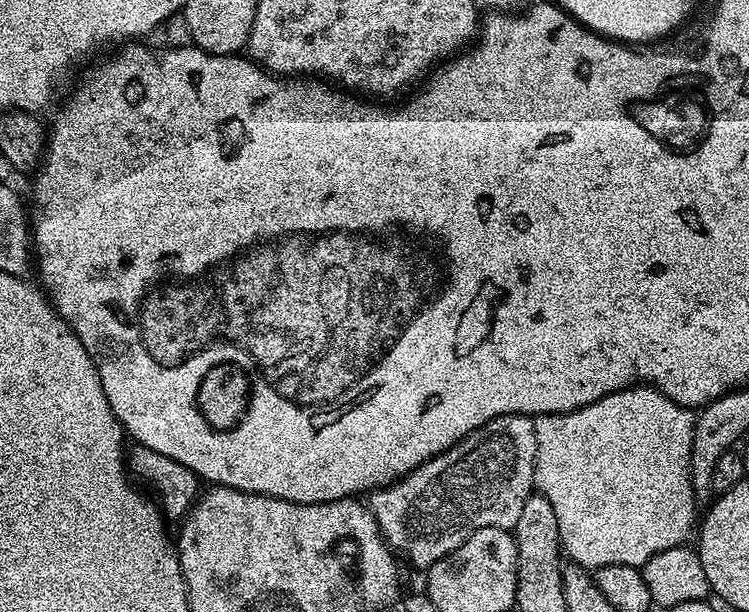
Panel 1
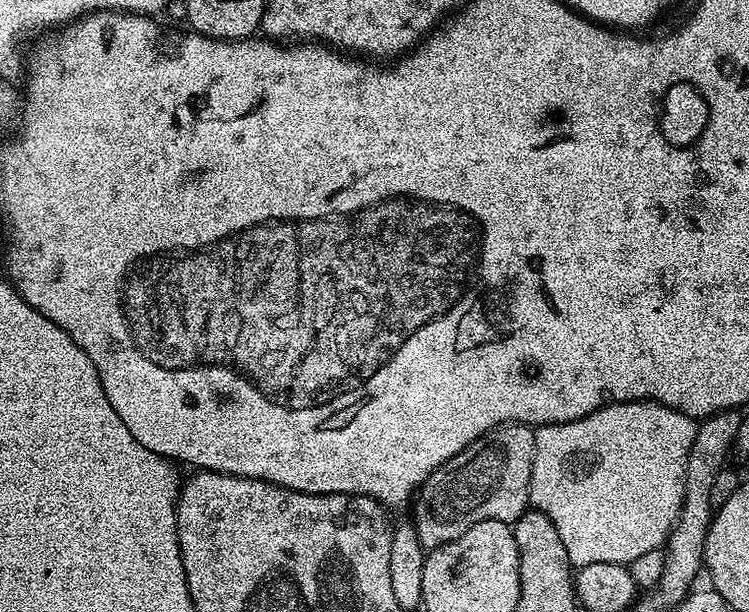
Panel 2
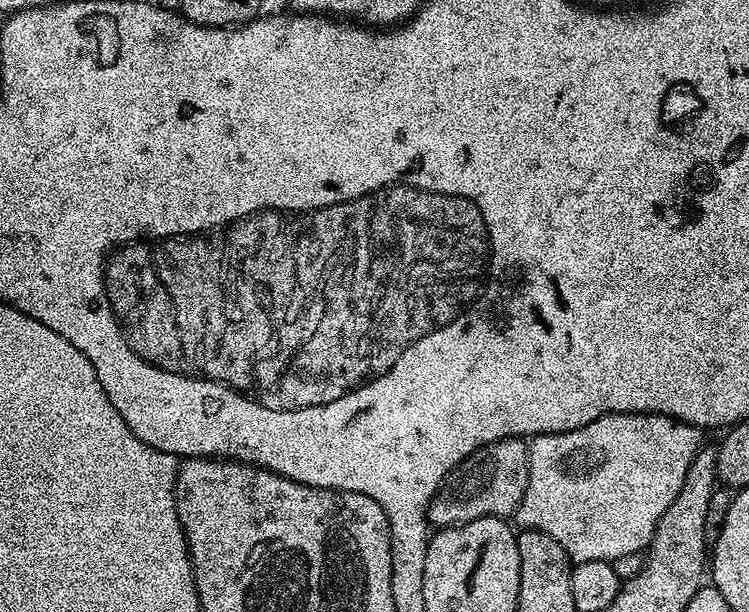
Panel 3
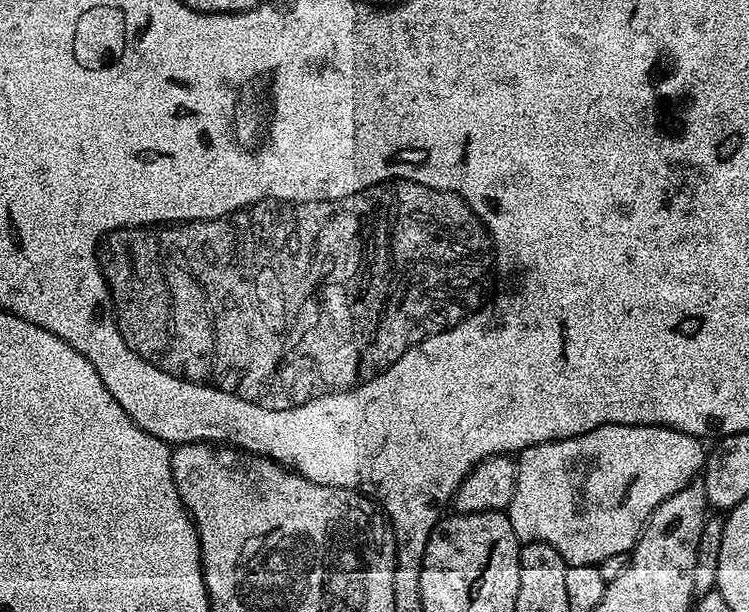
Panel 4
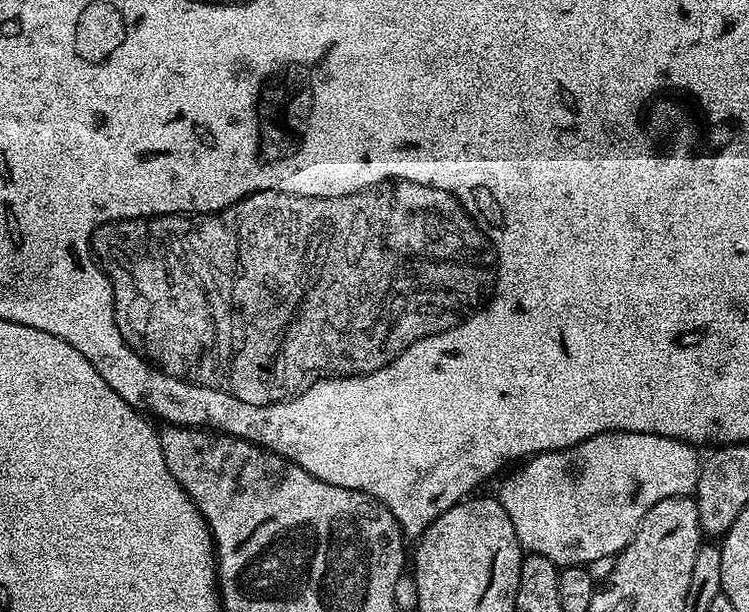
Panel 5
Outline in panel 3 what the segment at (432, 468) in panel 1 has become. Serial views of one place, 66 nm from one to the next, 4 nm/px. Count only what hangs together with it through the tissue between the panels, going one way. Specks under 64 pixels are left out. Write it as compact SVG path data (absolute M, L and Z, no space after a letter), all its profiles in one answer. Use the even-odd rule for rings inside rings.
M515 436L490 442L470 454L445 478L428 507L428 523L442 529L487 516L511 517L522 502L522 494L526 494L527 481L527 443Z

